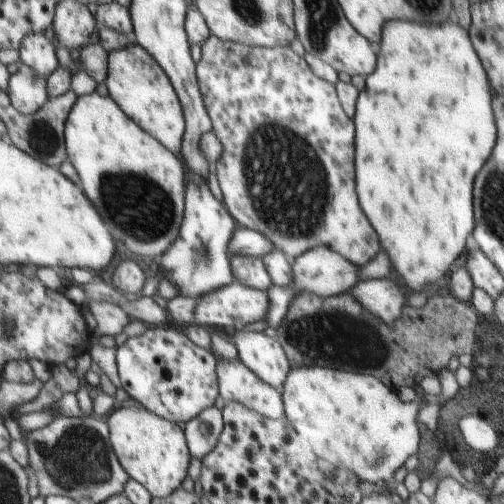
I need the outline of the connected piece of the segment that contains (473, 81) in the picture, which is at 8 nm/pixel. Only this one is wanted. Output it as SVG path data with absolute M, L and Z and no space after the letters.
M454 19L454 22L450 20L450 22L442 22L442 24L422 24L422 22L402 22L402 20L386 22L381 34L380 49L378 53L378 70L374 70L372 76L366 78L366 87L364 88L364 91L359 92L355 104L354 122L358 122L358 194L362 194L362 198L360 198L360 206L362 206L364 214L368 216L370 224L378 230L378 234L382 234L382 246L384 246L386 252L390 254L390 260L392 260L396 272L400 274L402 282L404 282L408 288L412 288L412 290L420 290L420 288L424 288L426 284L438 284L438 282L444 278L444 274L448 272L448 268L452 266L452 262L454 262L454 260L464 252L464 248L467 247L467 242L475 225L474 214L472 214L472 208L474 208L474 206L472 206L472 200L474 200L474 198L472 198L472 196L474 196L474 192L472 192L472 190L474 190L472 182L474 182L476 174L480 172L480 168L484 166L484 162L490 158L496 142L495 114L492 108L492 83L489 81L486 64L481 60L480 55L477 53L477 49L474 50L476 47L470 42L470 36L468 36L470 32L469 30L466 32L466 30L467 28L464 28L456 19Z

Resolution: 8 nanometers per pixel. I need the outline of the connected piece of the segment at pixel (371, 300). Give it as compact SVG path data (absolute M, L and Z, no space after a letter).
M391 277L357 282L350 292L367 311L387 325L393 324L396 318L400 319L402 306L406 304L406 296L398 280Z

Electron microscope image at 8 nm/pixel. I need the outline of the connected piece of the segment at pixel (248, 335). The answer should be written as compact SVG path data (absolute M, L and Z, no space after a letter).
M240 329L233 332L231 337L237 348L238 358L258 378L282 391L292 364L281 342L264 331Z

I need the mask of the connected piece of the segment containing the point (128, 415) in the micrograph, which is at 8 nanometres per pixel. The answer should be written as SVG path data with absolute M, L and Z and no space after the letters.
M118 405L107 422L113 449L121 465L129 473L129 478L141 482L154 498L163 499L174 493L184 482L192 458L192 455L188 454L189 446L186 446L187 438L184 438L182 428L142 406L124 408Z

